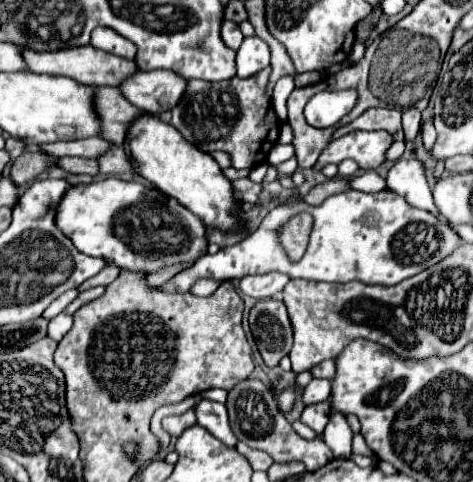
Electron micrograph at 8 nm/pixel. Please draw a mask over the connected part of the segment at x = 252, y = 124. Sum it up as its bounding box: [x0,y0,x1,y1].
[159,68,281,168]

